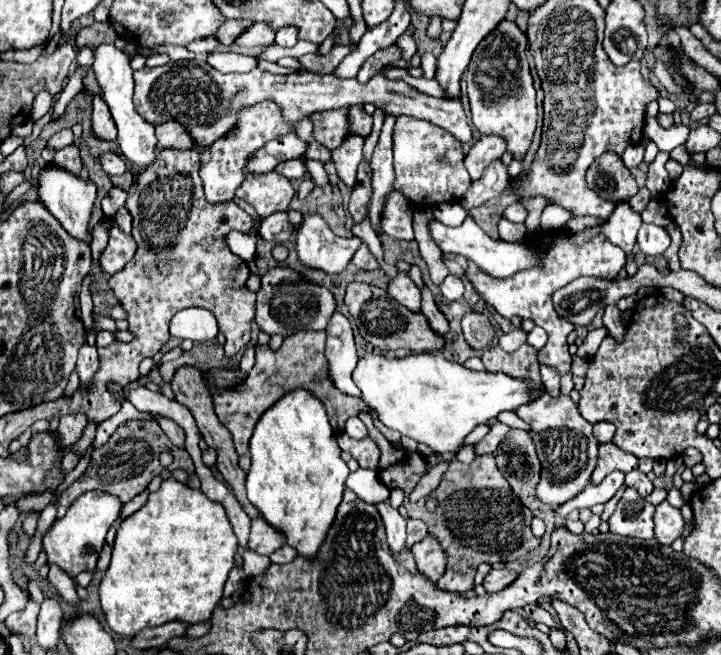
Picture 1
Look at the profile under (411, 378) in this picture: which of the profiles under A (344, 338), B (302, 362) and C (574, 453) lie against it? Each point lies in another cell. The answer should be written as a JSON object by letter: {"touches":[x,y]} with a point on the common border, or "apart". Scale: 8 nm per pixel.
{"A":{"touches":[352,378]},"B":{"touches":[364,402]},"C":{"touches":[523,404]}}

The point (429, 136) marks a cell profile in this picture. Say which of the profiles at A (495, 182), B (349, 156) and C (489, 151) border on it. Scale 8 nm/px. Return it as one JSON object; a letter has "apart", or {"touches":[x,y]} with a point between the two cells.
{"A":{"touches":[466,190]},"B":"apart","C":{"touches":[467,169]}}

